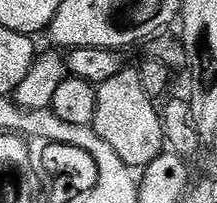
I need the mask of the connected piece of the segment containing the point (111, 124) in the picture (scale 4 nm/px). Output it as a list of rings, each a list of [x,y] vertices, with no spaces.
[[[126,66],[118,74],[98,85],[96,90],[98,110],[94,110],[92,128],[126,162],[133,170],[143,170],[147,164],[154,162],[160,153],[165,151],[164,126],[161,120],[161,109],[153,97],[142,90],[142,78],[138,78],[136,68]]]

